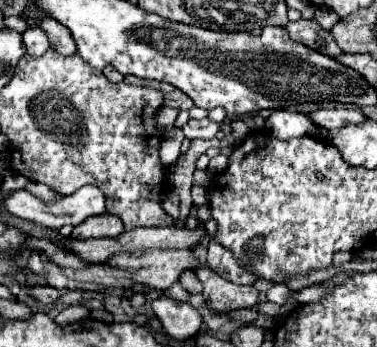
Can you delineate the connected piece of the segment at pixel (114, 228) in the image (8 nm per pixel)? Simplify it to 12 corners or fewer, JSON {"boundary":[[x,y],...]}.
{"boundary":[[113,214],[91,216],[73,228],[73,240],[115,238],[123,232]]}

